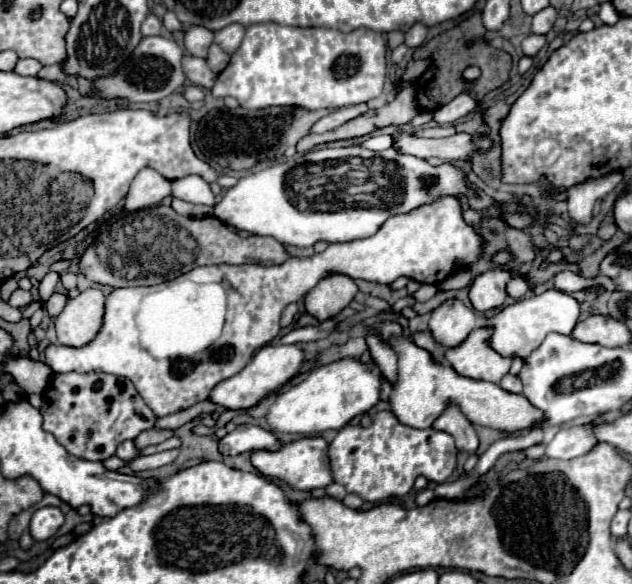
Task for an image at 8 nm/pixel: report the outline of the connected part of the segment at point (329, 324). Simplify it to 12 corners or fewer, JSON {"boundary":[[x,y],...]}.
{"boundary":[[335,320],[321,326],[297,328],[281,338],[283,344],[299,344],[327,336]]}

